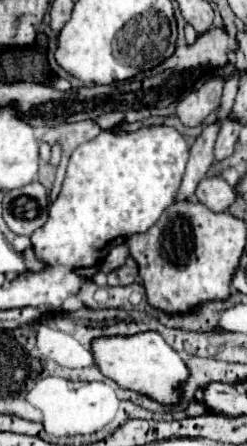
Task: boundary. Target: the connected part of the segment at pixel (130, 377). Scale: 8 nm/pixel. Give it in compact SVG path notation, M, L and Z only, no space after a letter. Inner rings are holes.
M156 331L136 333L130 337L102 337L92 343L92 353L98 369L116 381L122 389L136 391L160 405L178 405L182 401L182 385L190 371L184 359Z

